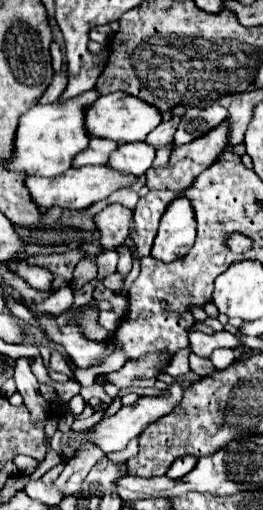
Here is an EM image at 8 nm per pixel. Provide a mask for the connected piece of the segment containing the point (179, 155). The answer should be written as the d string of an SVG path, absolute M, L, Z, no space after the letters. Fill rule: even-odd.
M220 125L220 129L214 129L212 133L206 133L204 137L198 137L196 141L190 141L186 145L176 145L172 155L170 155L170 161L166 163L166 167L150 167L148 173L146 173L146 185L148 189L168 189L168 191L174 191L174 193L184 193L188 187L192 187L194 179L204 171L208 169L208 165L212 165L220 153L228 147L228 129L226 125Z

